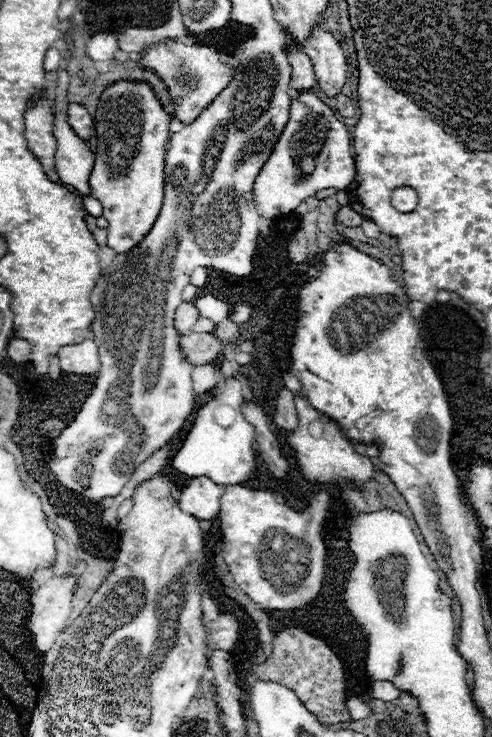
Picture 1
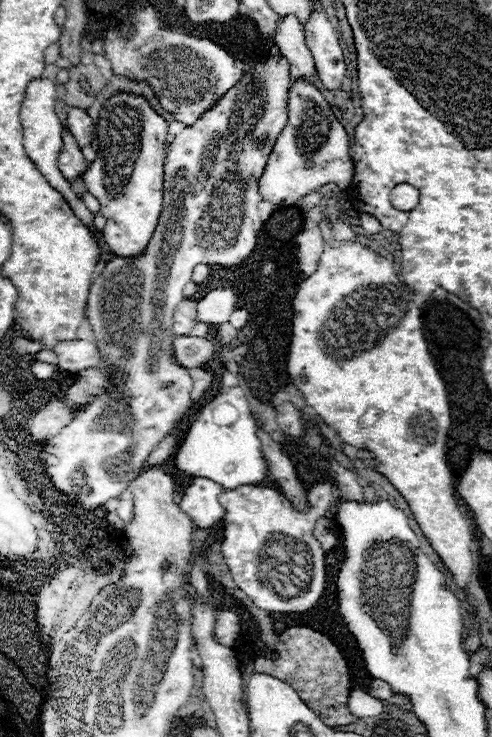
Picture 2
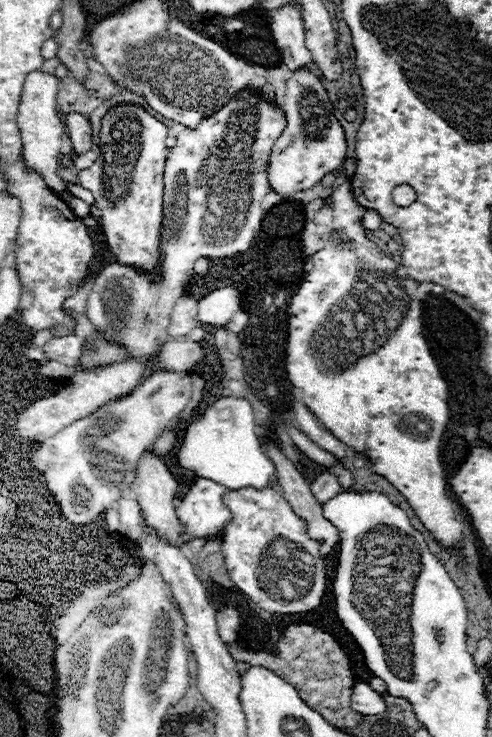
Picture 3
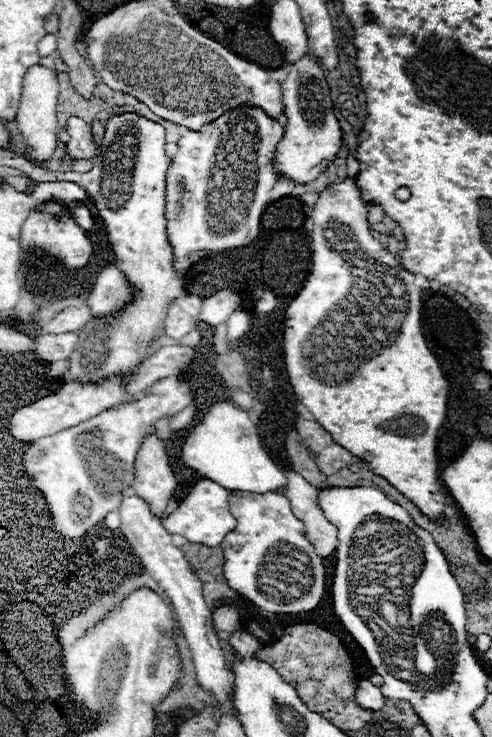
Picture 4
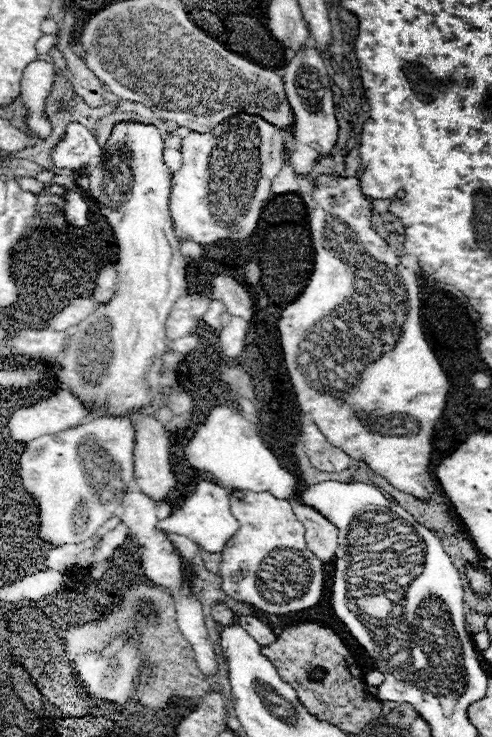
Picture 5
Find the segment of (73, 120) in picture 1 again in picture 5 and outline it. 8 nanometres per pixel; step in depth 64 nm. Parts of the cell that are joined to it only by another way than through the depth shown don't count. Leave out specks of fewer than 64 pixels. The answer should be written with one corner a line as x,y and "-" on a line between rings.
72,122
66,128
64,140
52,150
52,162
56,168
80,170
94,156
100,156
102,148
98,146
92,132
80,122

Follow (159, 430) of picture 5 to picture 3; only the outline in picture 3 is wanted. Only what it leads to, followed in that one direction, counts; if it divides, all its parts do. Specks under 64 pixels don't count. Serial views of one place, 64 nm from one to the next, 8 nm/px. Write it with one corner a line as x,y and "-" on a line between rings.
148,454
144,460
140,460
138,464
138,472
136,472
136,480
132,482
130,490
136,494
136,500
140,504
140,510
142,510
142,516
144,516
144,522
148,528
156,530
156,534
164,540
168,540
172,546
182,546
184,544
184,526
180,522
180,518
176,516
176,508
172,504
174,500
174,494
176,494
176,480
174,476
168,472
166,464
162,458
154,456
154,454

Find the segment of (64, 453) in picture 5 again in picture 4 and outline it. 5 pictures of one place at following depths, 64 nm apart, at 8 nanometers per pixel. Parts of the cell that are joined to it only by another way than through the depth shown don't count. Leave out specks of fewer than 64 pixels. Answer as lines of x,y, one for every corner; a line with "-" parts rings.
166,376
158,382
154,382
136,400
124,402
112,410
104,410
102,414
98,414
86,422
80,422
78,426
66,428
64,432
58,432
54,436
34,442
30,452
26,452
24,466
26,466
26,474
32,478
34,486
38,490
42,490
42,494
46,496
46,502
48,502
52,518
54,518
54,530
60,532
62,536
68,536
74,540
74,538
84,536
108,512
116,510
122,500
122,490
126,486
130,486
134,480
134,462
136,462
136,454
142,446
142,440
150,434
150,430
154,430
154,424
162,416
174,416
180,410
184,410
190,402
192,402
192,394
190,394
190,386
186,384
186,380
182,380
180,376

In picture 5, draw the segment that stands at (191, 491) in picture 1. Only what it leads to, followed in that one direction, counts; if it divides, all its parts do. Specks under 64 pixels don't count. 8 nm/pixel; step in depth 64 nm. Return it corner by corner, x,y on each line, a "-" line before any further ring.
202,480
196,484
194,492
184,500
182,508
176,510
166,520
160,520
156,527
164,532
186,536
208,552
222,552
222,548
226,546
226,540
230,536
234,536
238,530
238,520
230,512
230,490
226,490
214,482

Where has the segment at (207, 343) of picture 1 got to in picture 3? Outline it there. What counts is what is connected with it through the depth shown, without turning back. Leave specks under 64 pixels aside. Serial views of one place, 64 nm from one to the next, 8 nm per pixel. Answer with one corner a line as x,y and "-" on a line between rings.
172,340
162,346
158,360
154,366
162,366
164,370
188,372
194,364
198,364
204,356
204,348
200,342
190,340

